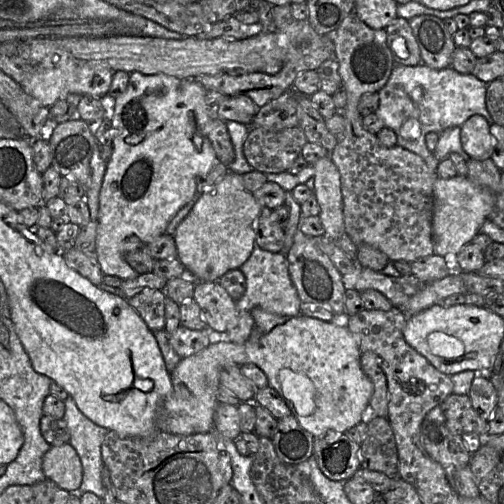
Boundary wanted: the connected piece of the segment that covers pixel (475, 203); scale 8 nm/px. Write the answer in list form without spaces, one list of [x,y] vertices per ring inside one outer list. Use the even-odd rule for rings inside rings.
[[[465,176],[449,179],[437,178],[433,185],[432,240],[434,254],[445,257],[457,255],[460,250],[470,244],[473,238],[490,217],[495,205],[495,193]]]

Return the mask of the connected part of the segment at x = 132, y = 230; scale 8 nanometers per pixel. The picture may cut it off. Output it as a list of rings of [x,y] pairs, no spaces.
[[[133,72],[130,74],[127,89],[116,98],[110,114],[110,121],[112,126],[117,130],[117,135],[112,144],[113,151],[107,161],[105,175],[99,192],[99,209],[96,220],[97,236],[95,254],[104,275],[117,276],[122,280],[138,277],[140,274],[124,259],[125,254],[136,249],[144,248],[147,244],[164,234],[169,222],[175,214],[196,195],[198,186],[205,179],[207,174],[216,164],[221,163],[208,137],[211,131],[211,121],[217,118],[217,105],[210,106],[207,104],[207,93],[208,91],[206,88],[193,79],[178,79],[163,74],[145,75],[140,72]]]

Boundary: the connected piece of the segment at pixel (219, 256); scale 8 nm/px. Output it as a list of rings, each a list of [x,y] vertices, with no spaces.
[[[227,173],[210,193],[202,194],[190,213],[178,225],[173,235],[177,255],[186,271],[197,278],[197,282],[217,282],[228,271],[239,269],[250,257],[256,246],[257,225],[262,208],[275,210],[283,206],[285,191],[279,185],[267,182],[254,193],[247,191],[242,183],[241,175]]]

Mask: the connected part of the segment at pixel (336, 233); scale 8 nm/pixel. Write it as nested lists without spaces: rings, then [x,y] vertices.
[[[330,157],[321,158],[314,164],[308,165],[313,165],[315,170],[313,176],[313,196],[317,199],[320,206],[319,218],[325,230],[324,235],[329,239],[338,239],[342,235],[346,234],[343,219],[343,199],[339,171],[331,161]]]

